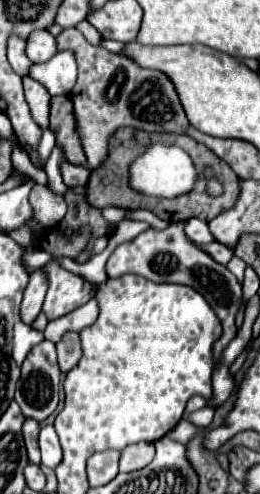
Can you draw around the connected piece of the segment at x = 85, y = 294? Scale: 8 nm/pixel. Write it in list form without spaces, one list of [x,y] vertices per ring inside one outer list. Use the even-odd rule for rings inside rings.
[[[56,260],[48,262],[46,270],[50,278],[50,288],[44,300],[44,314],[48,316],[48,320],[76,310],[94,296],[94,286],[90,282],[60,268]]]

